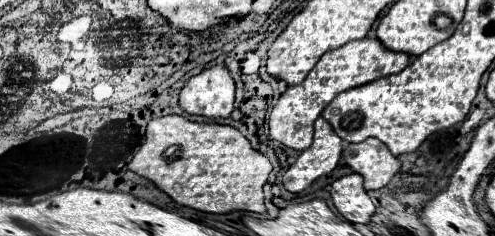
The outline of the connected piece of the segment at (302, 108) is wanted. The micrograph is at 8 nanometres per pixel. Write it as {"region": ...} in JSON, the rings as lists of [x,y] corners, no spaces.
{"region":[[[362,38],[352,40],[336,50],[326,52],[318,64],[308,72],[306,80],[300,86],[288,86],[288,90],[280,96],[278,104],[270,112],[270,136],[292,150],[306,150],[314,138],[314,120],[320,112],[332,102],[332,98],[344,90],[368,84],[382,76],[398,74],[410,64],[410,56],[402,52],[390,52],[382,46],[378,38]]]}

